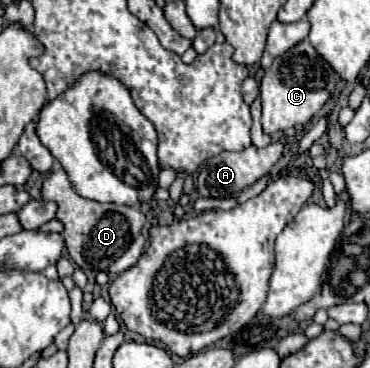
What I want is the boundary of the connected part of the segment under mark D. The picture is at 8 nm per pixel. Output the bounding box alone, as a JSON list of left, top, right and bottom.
[42,169,144,271]

